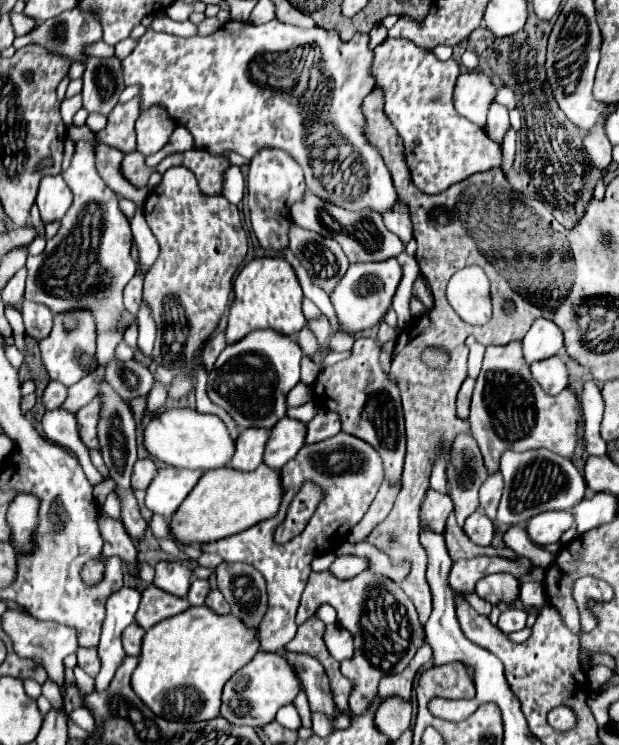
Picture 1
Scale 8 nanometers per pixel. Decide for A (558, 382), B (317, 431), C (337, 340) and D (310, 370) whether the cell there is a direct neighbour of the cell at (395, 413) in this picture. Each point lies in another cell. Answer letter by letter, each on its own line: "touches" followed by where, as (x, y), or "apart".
A: apart
B: touches (336, 414)
C: touches (353, 343)
D: touches (315, 379)

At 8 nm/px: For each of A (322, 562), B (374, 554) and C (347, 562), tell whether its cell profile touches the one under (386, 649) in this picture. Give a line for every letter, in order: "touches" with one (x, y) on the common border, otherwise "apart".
A: touches (319, 571)
B: touches (382, 576)
C: touches (344, 578)

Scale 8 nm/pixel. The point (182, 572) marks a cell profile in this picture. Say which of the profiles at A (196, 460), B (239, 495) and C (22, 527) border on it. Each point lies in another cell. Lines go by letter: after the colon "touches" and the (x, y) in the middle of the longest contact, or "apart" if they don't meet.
A: apart
B: apart
C: apart

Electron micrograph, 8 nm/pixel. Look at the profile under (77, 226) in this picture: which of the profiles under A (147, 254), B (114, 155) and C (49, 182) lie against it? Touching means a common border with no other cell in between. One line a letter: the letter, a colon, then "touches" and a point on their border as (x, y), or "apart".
A: touches (131, 231)
B: touches (99, 174)
C: touches (72, 195)

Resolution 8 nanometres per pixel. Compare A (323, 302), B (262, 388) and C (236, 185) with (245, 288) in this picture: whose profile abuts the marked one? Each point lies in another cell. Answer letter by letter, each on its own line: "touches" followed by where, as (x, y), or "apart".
A: touches (295, 273)
B: touches (262, 329)
C: apart

